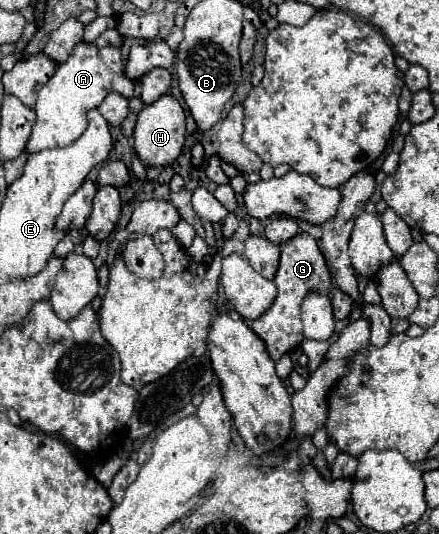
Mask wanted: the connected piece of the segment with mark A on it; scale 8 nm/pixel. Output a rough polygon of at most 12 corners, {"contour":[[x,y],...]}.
{"contour":[[81,41],[39,89],[25,151],[71,145],[111,93]]}

